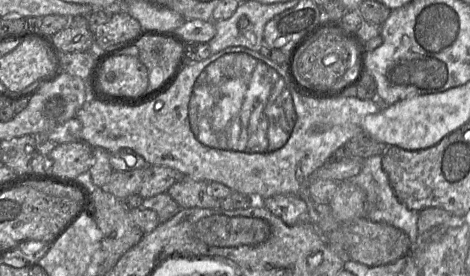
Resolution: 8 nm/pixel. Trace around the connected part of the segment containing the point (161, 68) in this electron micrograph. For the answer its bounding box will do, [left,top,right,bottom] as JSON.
[138,34,180,88]

